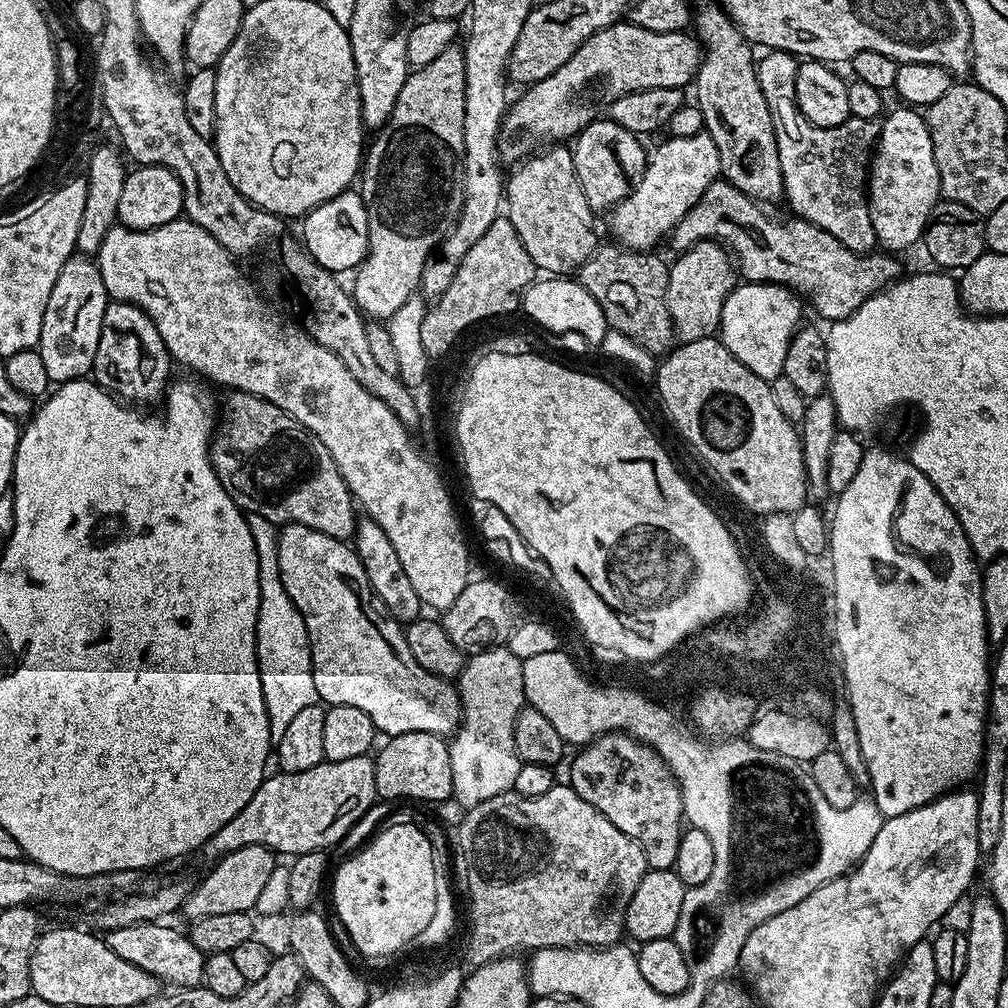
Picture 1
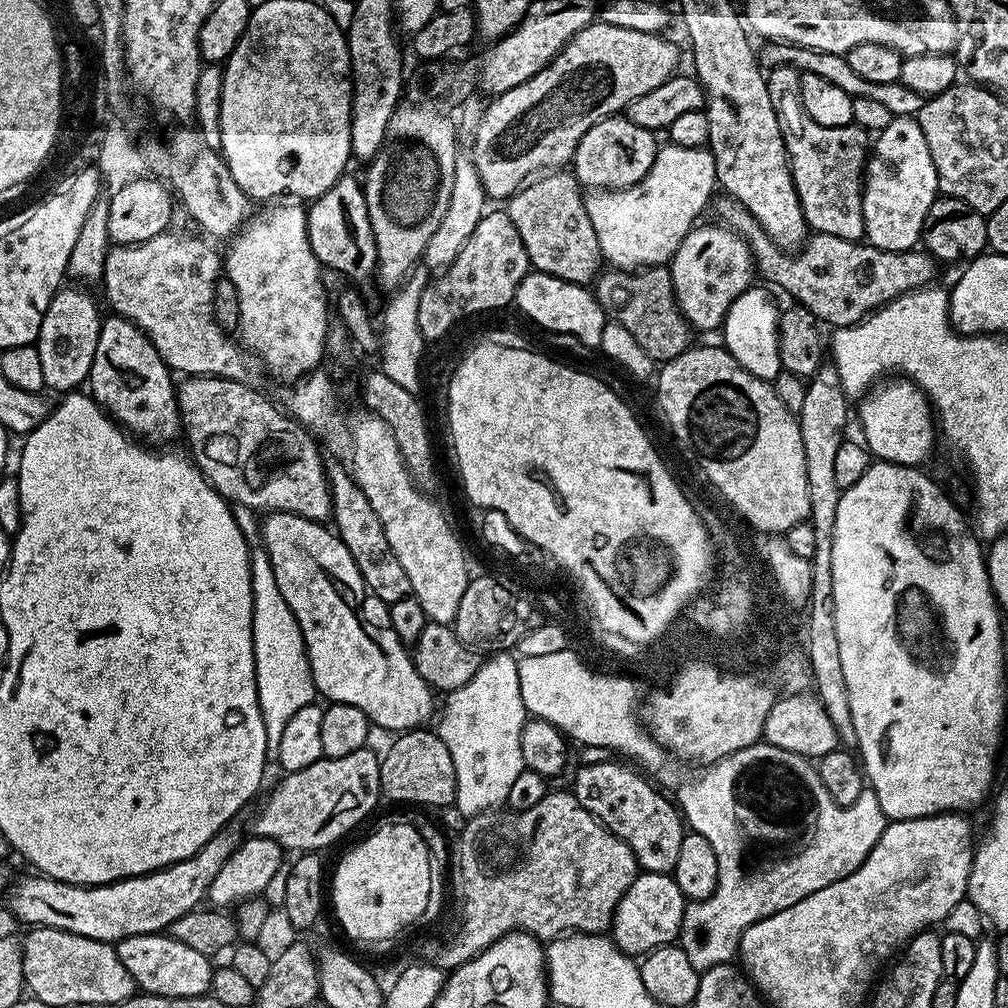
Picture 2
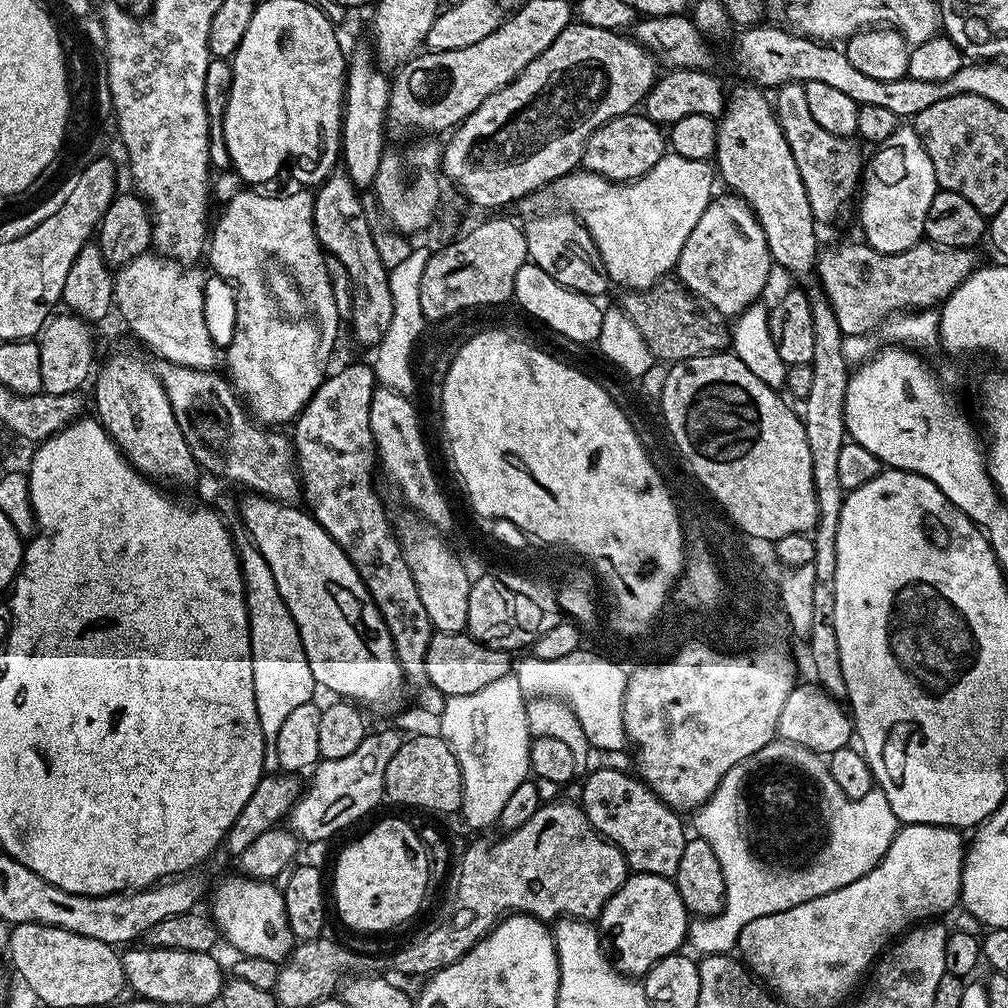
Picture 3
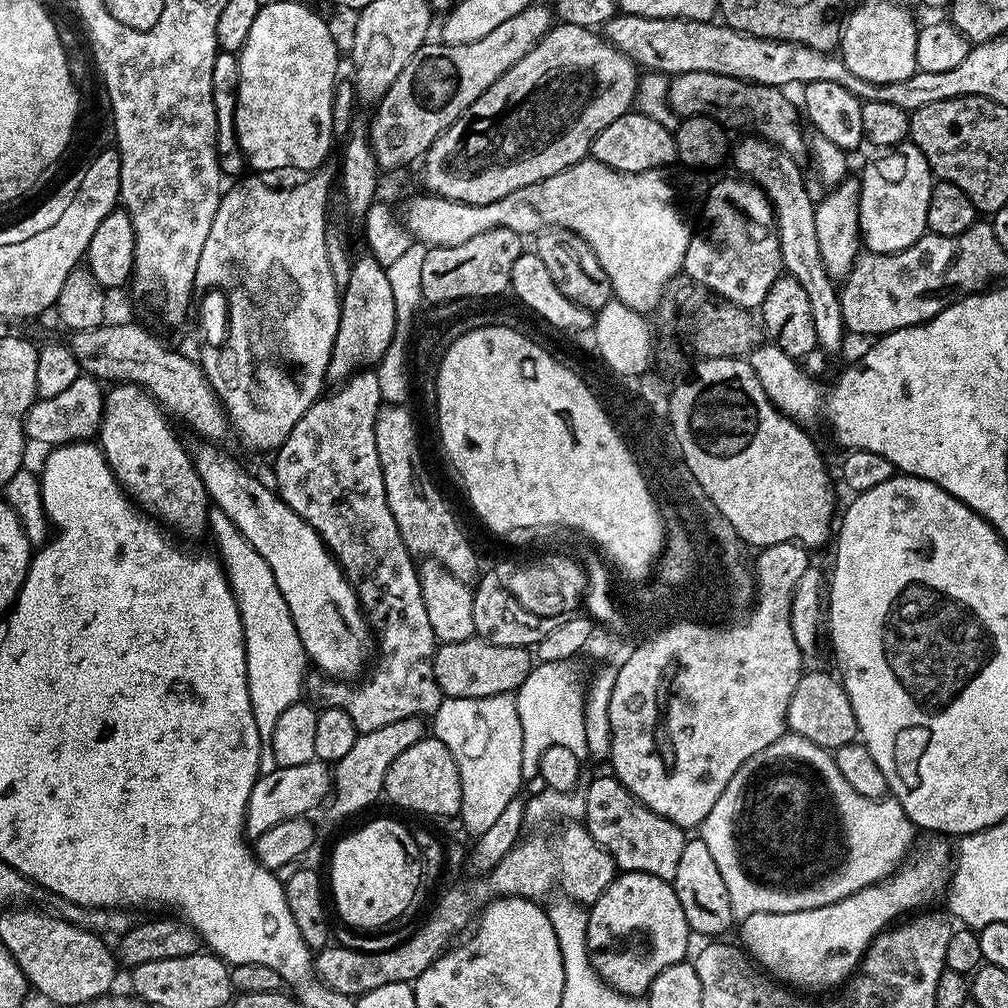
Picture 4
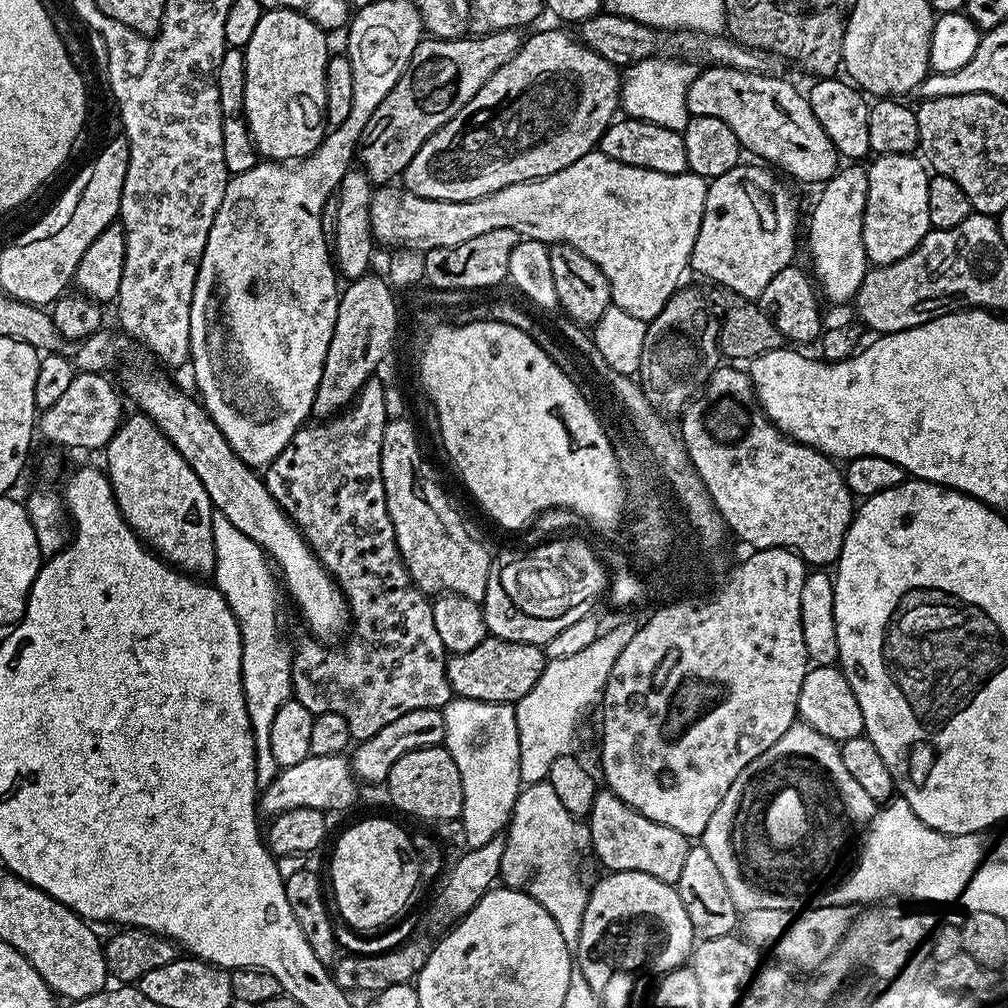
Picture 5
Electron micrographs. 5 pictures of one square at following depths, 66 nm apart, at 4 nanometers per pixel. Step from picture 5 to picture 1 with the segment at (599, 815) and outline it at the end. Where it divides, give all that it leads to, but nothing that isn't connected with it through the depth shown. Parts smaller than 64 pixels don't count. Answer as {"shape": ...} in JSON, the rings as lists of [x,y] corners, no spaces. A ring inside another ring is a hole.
{"shape":[[[624,731],[597,736],[572,760],[570,786],[594,810],[606,814],[622,834],[634,838],[652,870],[672,870],[684,820],[684,799],[667,762],[653,748]]]}

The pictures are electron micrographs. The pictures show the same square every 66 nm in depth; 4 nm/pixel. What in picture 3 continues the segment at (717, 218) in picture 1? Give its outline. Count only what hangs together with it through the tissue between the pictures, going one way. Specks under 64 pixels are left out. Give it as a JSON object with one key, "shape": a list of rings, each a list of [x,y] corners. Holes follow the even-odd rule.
{"shape":[[[863,242],[844,244],[841,248],[827,248],[819,253],[814,272],[817,277],[820,275],[819,287],[826,294],[834,310],[834,318],[838,318],[838,326],[845,336],[868,336],[880,323],[881,327],[897,314],[932,310],[943,305],[948,295],[978,267],[977,253],[973,249],[943,248],[931,242],[915,244],[910,246],[910,250],[902,250],[898,254],[879,252]]]}

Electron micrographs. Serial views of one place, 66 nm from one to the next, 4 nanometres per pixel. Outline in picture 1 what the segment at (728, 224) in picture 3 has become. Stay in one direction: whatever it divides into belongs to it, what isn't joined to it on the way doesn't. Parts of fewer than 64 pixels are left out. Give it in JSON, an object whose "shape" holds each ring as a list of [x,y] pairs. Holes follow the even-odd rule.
{"shape":[[[699,240],[675,259],[668,268],[667,298],[675,339],[680,344],[689,344],[707,336],[715,337],[720,327],[722,306],[738,283],[734,275],[733,257],[719,242]]]}

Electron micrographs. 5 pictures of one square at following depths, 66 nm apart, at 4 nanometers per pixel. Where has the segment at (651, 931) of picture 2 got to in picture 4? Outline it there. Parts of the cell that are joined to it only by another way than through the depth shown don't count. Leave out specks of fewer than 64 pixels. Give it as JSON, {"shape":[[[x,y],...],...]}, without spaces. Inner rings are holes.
{"shape":[[[620,872],[610,882],[610,886],[606,886],[604,893],[590,905],[587,913],[588,960],[593,970],[624,996],[643,997],[654,978],[658,978],[658,974],[662,974],[666,966],[674,966],[689,955],[690,929],[686,914],[682,914],[682,902],[678,902],[678,894],[667,880],[641,872]]]}

